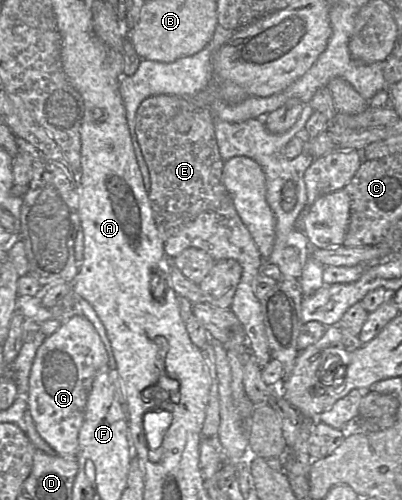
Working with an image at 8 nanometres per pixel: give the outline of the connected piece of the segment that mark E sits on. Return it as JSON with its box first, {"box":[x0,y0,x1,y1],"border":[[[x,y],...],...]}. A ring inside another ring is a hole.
{"box":[134,94,272,368],"border":[[[166,94],[153,95],[140,103],[136,113],[134,130],[150,174],[151,188],[148,196],[155,225],[167,257],[174,259],[185,249],[192,247],[204,250],[216,262],[234,259],[240,264],[242,275],[230,310],[243,326],[254,359],[261,368],[264,368],[272,358],[262,320],[261,301],[254,294],[254,282],[260,273],[264,260],[251,234],[237,214],[232,199],[223,184],[224,161],[218,150],[211,112],[205,106],[197,106],[189,98]],[[181,110],[192,112],[192,124],[187,133],[180,133],[173,126],[173,118]]]}

